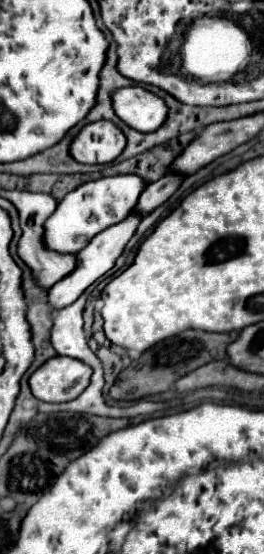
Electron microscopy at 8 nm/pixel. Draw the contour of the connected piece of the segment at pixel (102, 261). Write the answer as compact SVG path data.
M130 213L130 217L126 217L126 219L120 221L118 225L112 225L110 229L98 233L98 235L90 241L90 245L86 245L86 249L82 249L82 251L76 255L76 261L78 261L78 263L76 263L76 269L74 269L70 275L66 275L62 281L58 281L56 285L50 287L50 291L48 291L48 301L50 301L50 305L56 307L56 309L62 309L62 307L74 303L86 287L90 287L90 285L92 285L100 275L104 275L106 271L110 271L112 265L114 265L114 261L120 257L120 253L124 251L126 243L128 243L130 237L134 235L134 231L136 231L136 227L140 225L142 219L144 219L144 215L140 215L140 213Z

